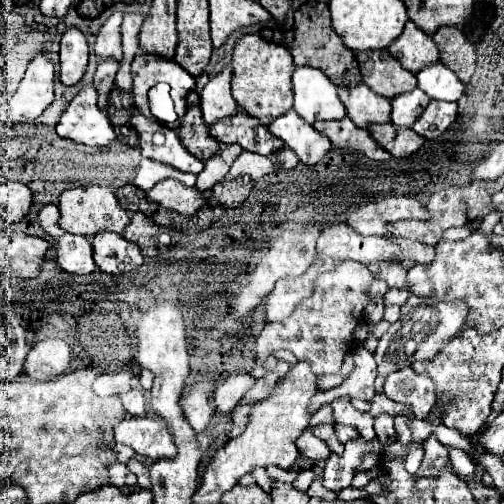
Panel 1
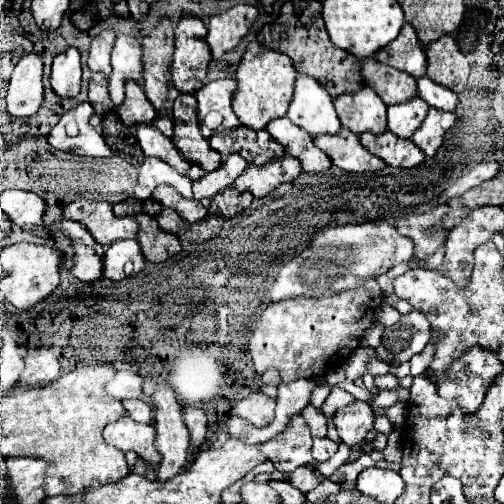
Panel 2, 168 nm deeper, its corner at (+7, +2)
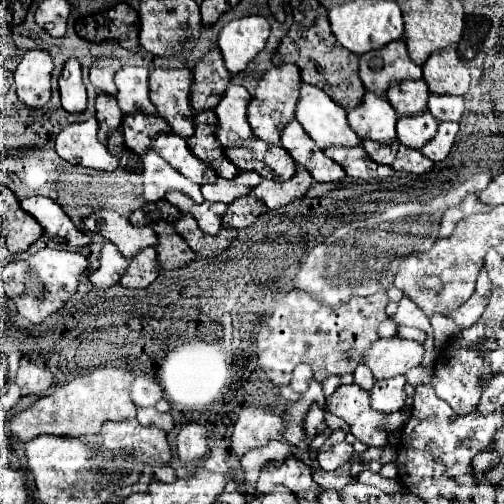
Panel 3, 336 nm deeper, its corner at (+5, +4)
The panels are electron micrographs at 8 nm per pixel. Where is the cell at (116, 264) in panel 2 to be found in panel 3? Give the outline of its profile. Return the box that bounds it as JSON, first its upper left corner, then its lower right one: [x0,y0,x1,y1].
[120,248,160,288]

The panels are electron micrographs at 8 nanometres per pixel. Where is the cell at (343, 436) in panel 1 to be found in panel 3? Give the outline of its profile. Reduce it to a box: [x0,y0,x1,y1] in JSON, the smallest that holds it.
[326,384,388,446]

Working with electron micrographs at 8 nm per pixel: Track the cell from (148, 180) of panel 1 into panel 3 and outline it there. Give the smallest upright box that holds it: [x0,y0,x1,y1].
[142,150,204,202]

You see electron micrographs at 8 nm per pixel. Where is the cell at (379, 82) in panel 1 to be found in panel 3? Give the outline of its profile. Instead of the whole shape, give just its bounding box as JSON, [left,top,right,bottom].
[386,80,430,116]

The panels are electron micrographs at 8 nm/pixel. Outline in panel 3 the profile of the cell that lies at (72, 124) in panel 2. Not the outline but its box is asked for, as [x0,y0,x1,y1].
[56,118,118,172]

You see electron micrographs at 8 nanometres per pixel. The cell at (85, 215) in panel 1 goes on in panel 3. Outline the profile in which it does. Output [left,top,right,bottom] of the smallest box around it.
[84,210,158,260]

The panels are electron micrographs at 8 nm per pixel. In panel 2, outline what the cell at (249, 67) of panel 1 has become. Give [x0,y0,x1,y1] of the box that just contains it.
[232,42,296,130]

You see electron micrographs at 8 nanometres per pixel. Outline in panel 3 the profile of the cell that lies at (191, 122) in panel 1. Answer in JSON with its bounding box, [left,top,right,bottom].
[188,124,238,178]

